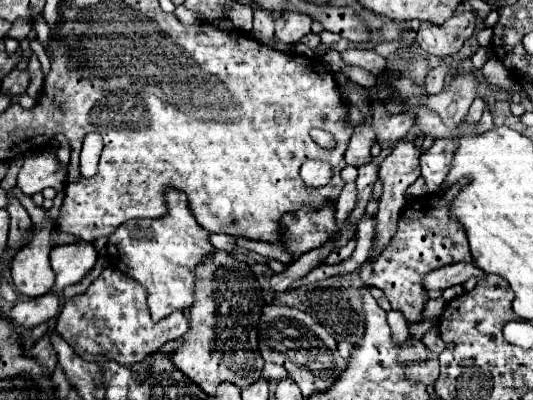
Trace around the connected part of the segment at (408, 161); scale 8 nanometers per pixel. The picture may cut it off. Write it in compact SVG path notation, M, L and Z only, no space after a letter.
M398 141L396 147L392 149L390 155L384 157L382 165L380 165L380 179L384 183L384 193L380 197L380 209L376 213L376 233L374 233L374 241L378 247L386 247L392 239L392 235L396 233L396 223L400 217L400 211L406 203L404 193L406 189L420 177L420 155L422 155L422 145L416 141Z

